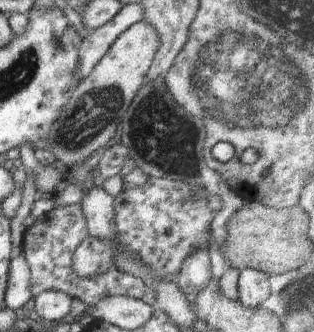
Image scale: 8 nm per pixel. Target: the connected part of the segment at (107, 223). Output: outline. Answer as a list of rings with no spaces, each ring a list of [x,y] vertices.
[[[92,185],[82,196],[78,206],[83,212],[89,234],[99,239],[111,239],[113,228],[115,197],[109,195],[103,188]]]

